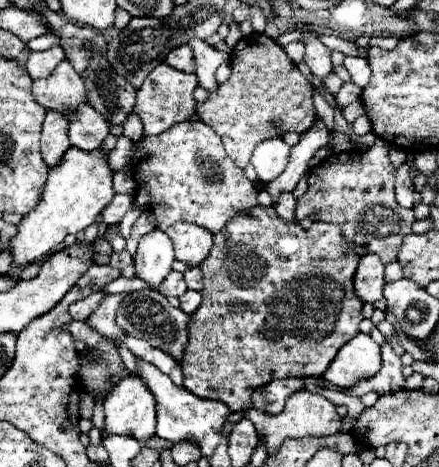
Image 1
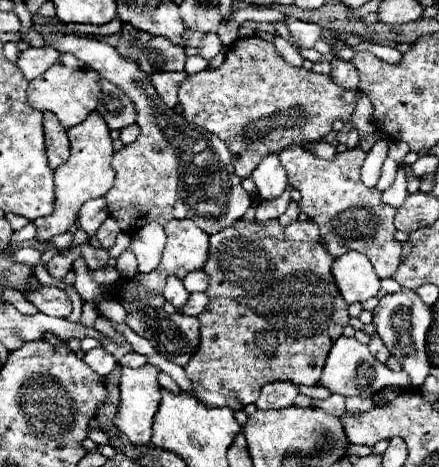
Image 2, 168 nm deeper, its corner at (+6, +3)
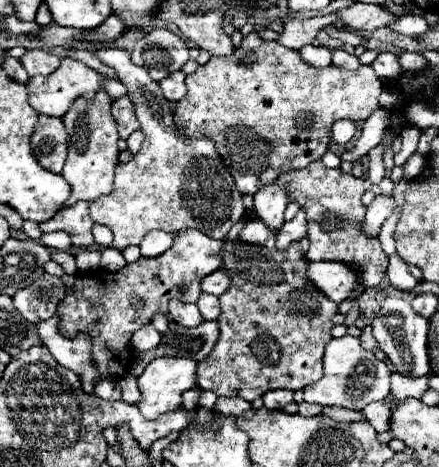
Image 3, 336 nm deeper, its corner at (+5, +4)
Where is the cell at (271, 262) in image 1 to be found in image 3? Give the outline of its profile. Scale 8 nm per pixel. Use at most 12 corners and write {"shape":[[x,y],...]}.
{"shape":[[227,239],[197,385],[255,401],[323,375],[337,303],[301,243]]}

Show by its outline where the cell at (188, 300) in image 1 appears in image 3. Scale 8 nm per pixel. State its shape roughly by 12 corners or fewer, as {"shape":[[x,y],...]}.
{"shape":[[201,293],[199,307],[205,321],[219,317],[219,299]]}

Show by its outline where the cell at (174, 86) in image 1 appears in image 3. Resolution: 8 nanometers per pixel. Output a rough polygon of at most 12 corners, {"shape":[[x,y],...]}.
{"shape":[[171,73],[159,81],[163,95],[169,101],[185,97],[185,75]]}

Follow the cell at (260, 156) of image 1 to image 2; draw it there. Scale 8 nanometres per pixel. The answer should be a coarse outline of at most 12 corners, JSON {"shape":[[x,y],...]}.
{"shape":[[276,154],[264,156],[254,170],[258,198],[276,200],[288,176]]}

